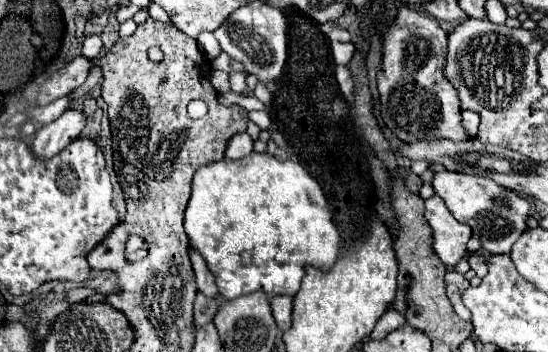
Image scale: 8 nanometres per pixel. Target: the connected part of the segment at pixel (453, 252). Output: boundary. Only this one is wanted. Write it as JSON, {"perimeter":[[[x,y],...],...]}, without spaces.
{"perimeter":[[[436,195],[426,199],[424,203],[424,219],[432,227],[432,249],[444,265],[454,267],[464,257],[466,243],[472,237],[472,231],[468,225],[456,221],[452,213],[446,209],[444,201]]]}

